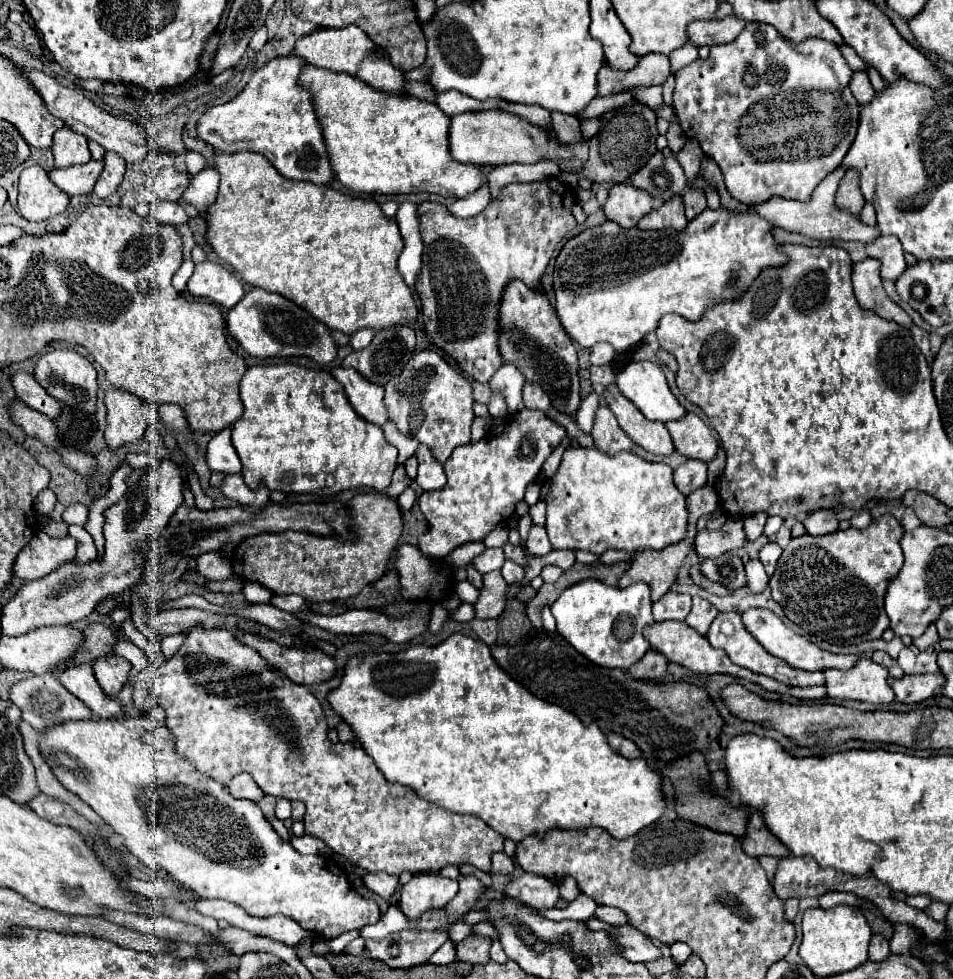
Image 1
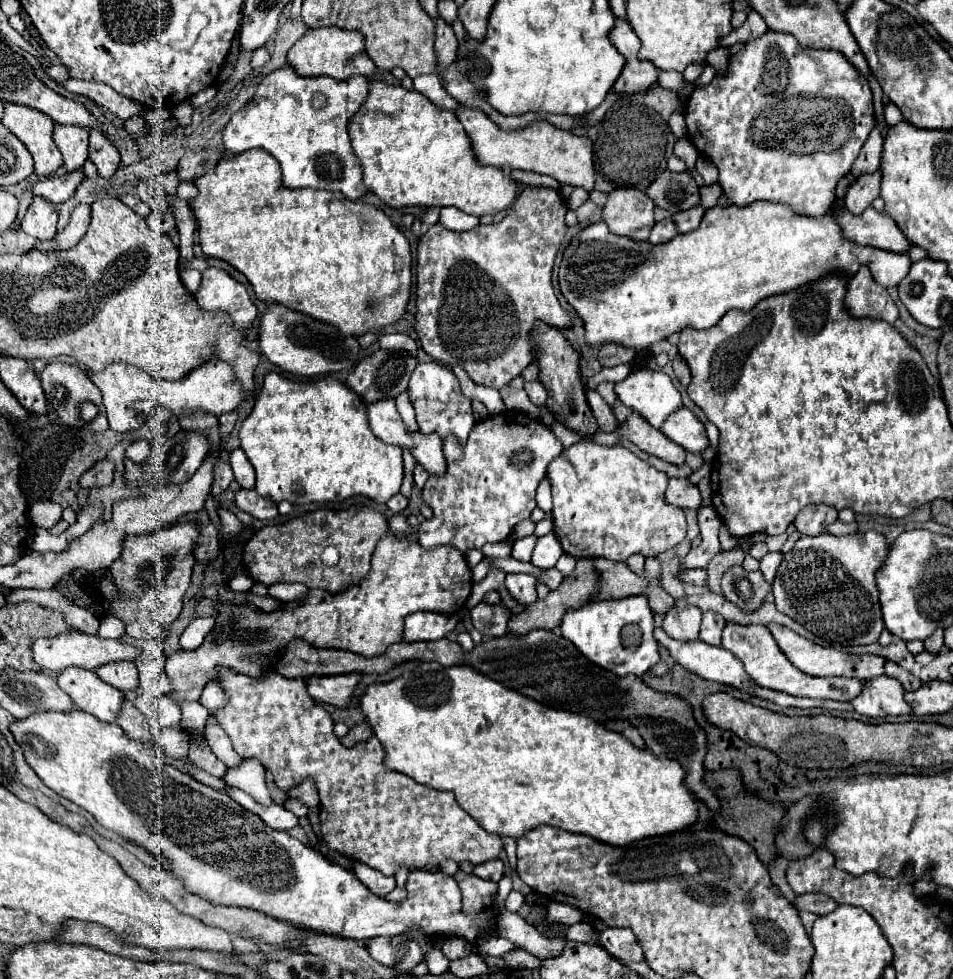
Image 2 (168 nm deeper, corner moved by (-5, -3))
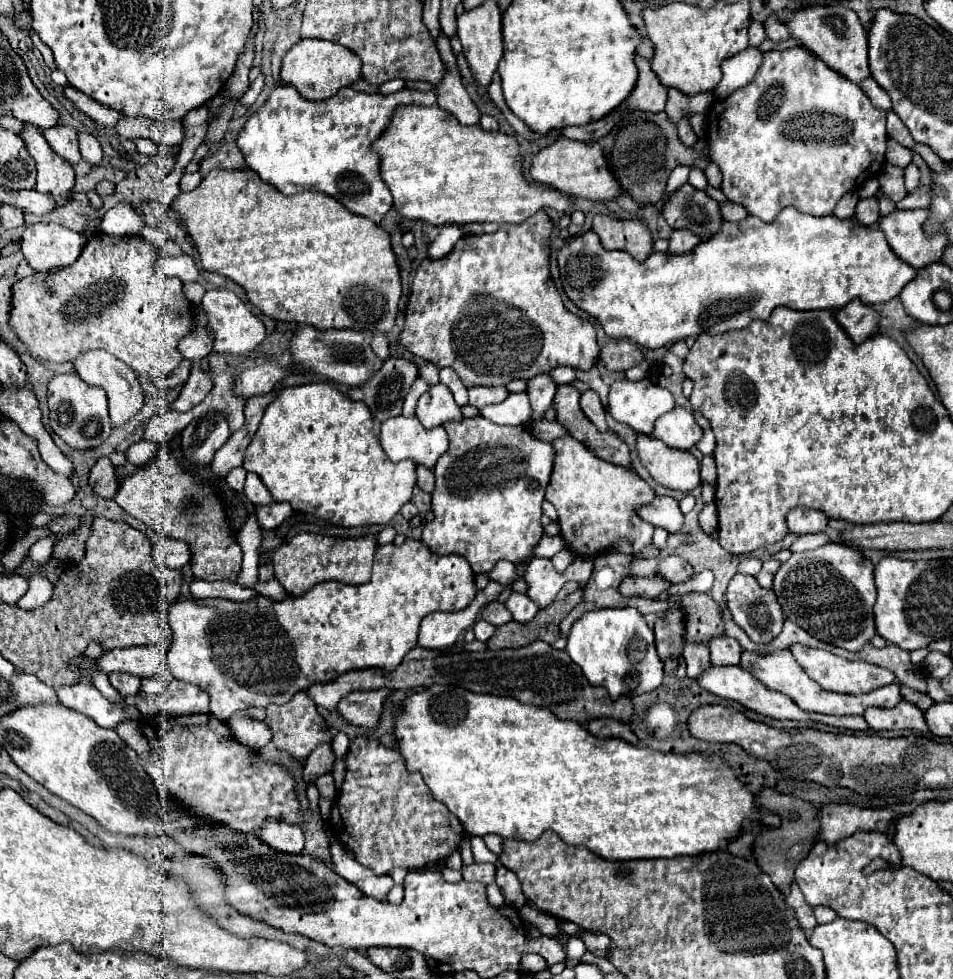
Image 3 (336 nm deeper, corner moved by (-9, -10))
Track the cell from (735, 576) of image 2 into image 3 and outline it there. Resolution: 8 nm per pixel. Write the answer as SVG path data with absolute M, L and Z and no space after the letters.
M735 574L733 580L729 582L727 588L727 608L733 616L733 620L739 624L739 628L745 630L745 634L755 642L755 644L769 644L773 642L773 638L777 638L777 634L783 628L785 622L785 614L773 594L773 590L763 590L753 576L745 576L745 574Z

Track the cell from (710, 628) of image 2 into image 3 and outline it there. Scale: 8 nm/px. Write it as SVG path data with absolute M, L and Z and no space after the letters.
M727 636L713 638L709 642L709 650L711 650L711 664L713 666L737 666L739 664L741 646L733 638L727 638Z

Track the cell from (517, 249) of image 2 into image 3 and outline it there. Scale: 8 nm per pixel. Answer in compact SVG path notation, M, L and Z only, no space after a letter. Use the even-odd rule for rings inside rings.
M541 210L533 216L529 216L525 222L521 224L501 224L499 230L495 234L481 234L481 236L463 236L455 248L441 260L429 260L425 258L419 268L417 268L417 274L415 274L415 280L413 280L413 292L411 292L411 298L409 298L409 306L407 306L407 314L405 314L405 330L401 332L401 344L413 352L415 356L427 360L427 362L435 362L437 366L441 368L453 368L461 382L469 388L469 386L503 386L503 384L509 384L511 380L515 378L521 378L521 380L529 380L537 374L543 374L543 372L549 372L557 366L571 366L571 368L577 368L577 370L591 370L591 366L597 362L599 358L599 344L597 344L597 332L593 328L593 324L589 320L583 320L575 314L571 314L565 306L563 306L563 300L549 276L549 234L553 232L553 222L547 218L547 214ZM415 298L415 300L413 300ZM413 302L425 302L425 304L413 304ZM509 310L517 310L519 314L517 316L511 316ZM479 334L481 334L481 340L485 338L487 342L491 342L491 352L487 350L481 350L479 346Z

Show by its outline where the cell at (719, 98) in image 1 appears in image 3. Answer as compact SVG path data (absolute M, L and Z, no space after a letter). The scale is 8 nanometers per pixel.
M791 48L785 52L765 52L765 60L761 64L761 68L757 70L753 82L749 82L747 86L739 88L737 92L733 92L729 98L717 102L709 114L707 114L707 124L709 124L709 144L711 144L711 160L721 168L723 172L723 184L721 190L723 194L735 202L741 204L749 210L749 214L755 214L757 218L761 218L763 222L773 222L777 218L777 214L787 208L793 206L801 212L813 214L813 216L829 216L833 214L833 208L837 204L837 200L849 192L855 190L857 186L861 186L863 182L867 182L869 178L875 178L877 174L881 174L883 164L885 164L885 148L887 148L887 132L885 132L885 118L887 112L879 110L871 104L869 96L851 80L847 80L845 76L837 74L835 70L831 70L823 60L819 60L815 54L811 54L805 48Z

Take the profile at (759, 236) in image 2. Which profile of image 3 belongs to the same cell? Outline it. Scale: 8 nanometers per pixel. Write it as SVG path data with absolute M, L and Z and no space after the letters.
M795 208L781 210L771 224L757 216L747 216L747 220L741 222L725 222L719 234L701 242L693 252L681 256L653 252L645 262L637 262L627 252L605 250L597 234L587 230L565 242L557 252L557 264L569 300L595 316L607 336L627 338L649 350L699 336L701 332L723 334L727 330L745 328L753 320L767 320L777 306L793 310L839 310L853 298L859 298L863 304L887 302L899 296L905 284L917 276L917 270L891 250L881 230L869 230L855 218L817 218Z

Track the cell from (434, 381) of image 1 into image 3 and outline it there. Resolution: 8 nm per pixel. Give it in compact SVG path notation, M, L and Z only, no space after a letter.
M445 384L431 386L431 390L419 398L415 416L425 428L441 426L447 420L463 420L461 408L455 404L453 394Z

